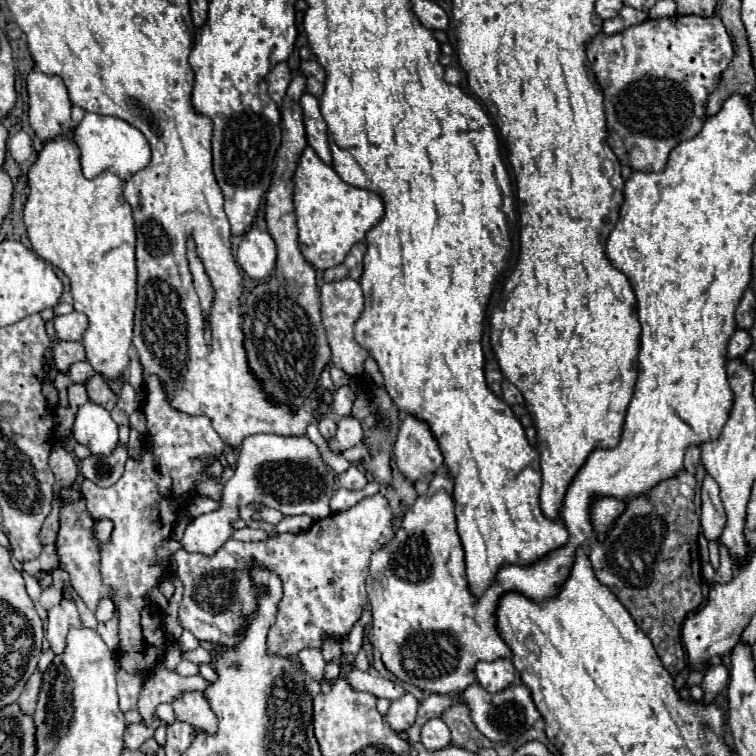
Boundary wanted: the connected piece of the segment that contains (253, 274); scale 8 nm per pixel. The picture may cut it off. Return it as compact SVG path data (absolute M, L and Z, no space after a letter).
M250 228L238 246L236 262L252 280L266 278L276 266L276 244L268 232Z

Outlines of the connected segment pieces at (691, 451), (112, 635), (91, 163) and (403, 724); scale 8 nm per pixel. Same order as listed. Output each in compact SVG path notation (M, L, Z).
M690 446L690 448L686 450L686 458L684 458L686 472L694 474L696 468L698 468L698 464L700 464L700 448L698 448L698 446Z
M114 616L110 622L98 622L98 634L104 638L104 642L116 650L118 648L118 640L116 640L116 632L118 632L118 616Z
M86 114L84 120L74 128L74 140L80 148L80 162L82 172L86 178L94 178L104 170L114 172L118 178L128 180L138 170L150 164L150 144L144 134L134 128L132 124L114 118L114 116L100 116L100 114Z
M406 692L402 698L394 700L390 704L390 710L388 710L388 716L386 716L386 722L390 724L392 730L396 732L402 732L402 730L408 730L414 722L416 722L416 710L418 710L418 700L414 694Z

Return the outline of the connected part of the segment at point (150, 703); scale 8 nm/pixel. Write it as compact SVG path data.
M158 664L150 678L146 680L142 688L142 696L138 702L138 710L144 718L144 726L152 726L152 716L156 712L156 706L162 702L174 702L184 692L206 692L210 682L206 682L202 676L180 676L176 672L168 672L164 664Z

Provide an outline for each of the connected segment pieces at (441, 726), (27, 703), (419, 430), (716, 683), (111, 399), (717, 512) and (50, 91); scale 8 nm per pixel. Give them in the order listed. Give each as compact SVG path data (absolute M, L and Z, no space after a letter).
M432 718L422 726L422 744L428 750L440 750L450 744L450 730L442 718Z
M36 668L36 672L28 678L20 698L18 698L18 704L22 708L22 712L28 712L28 714L34 714L34 708L36 708L36 702L38 702L38 692L40 692L40 686L42 686L42 672Z
M408 414L400 426L394 454L400 472L410 482L424 478L428 472L438 472L444 464L440 446L430 426L412 414Z
M710 666L704 674L702 680L702 690L704 690L704 704L712 704L716 700L716 696L726 688L728 684L728 666Z
M96 374L88 384L86 384L86 390L88 390L88 398L90 400L96 400L96 404L104 404L104 408L112 410L118 402L118 396L112 392L112 388L108 386L106 378Z
M706 474L702 484L702 530L708 540L718 540L726 526L726 512L718 496L718 484Z
M34 68L28 74L26 90L30 96L28 98L30 126L42 142L56 134L70 132L72 104L60 76L44 74L42 70Z

